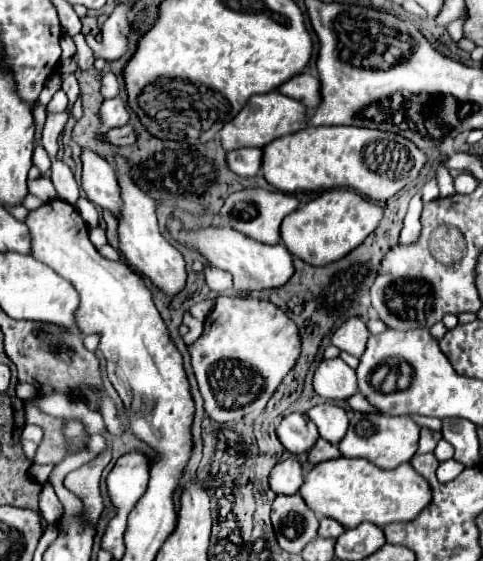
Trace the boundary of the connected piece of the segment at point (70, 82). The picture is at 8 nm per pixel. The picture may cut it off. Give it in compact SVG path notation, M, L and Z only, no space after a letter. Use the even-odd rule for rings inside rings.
M62 75L62 89L68 95L68 109L74 107L76 99L78 99L78 81L74 75Z

